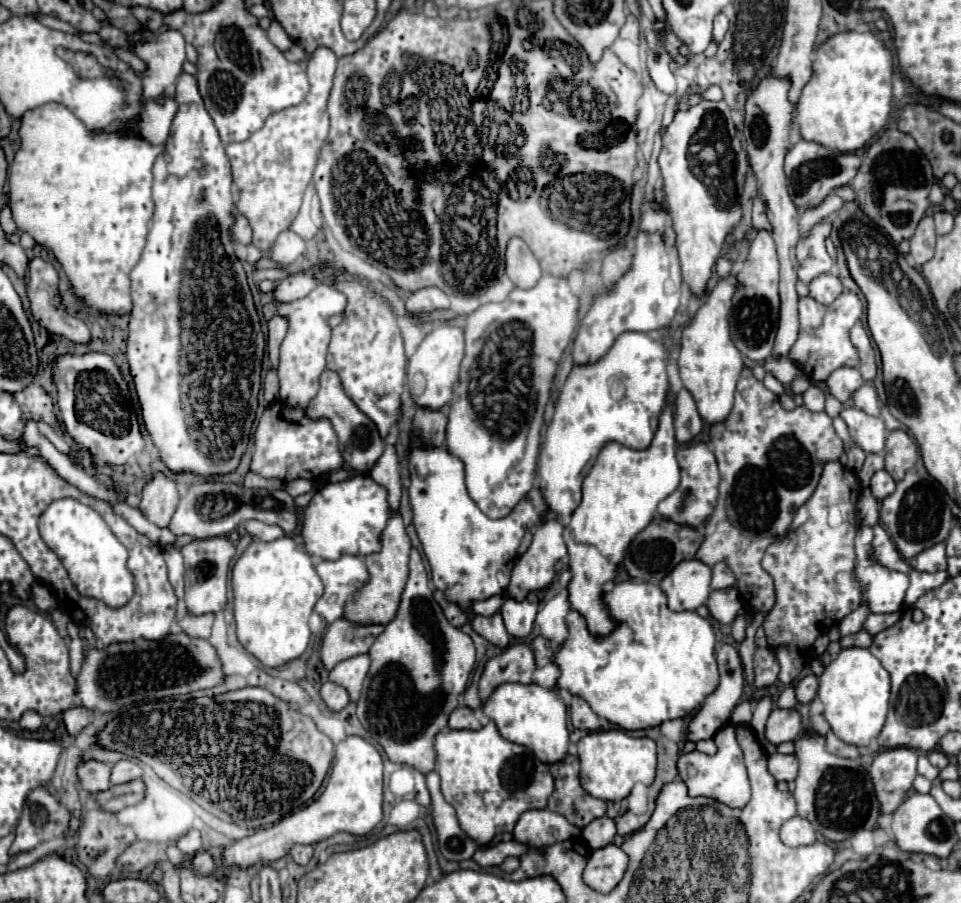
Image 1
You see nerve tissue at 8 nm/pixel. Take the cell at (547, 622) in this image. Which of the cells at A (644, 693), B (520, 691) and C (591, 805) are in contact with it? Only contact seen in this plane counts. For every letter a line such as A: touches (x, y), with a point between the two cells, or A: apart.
A: touches (567, 627)
B: apart
C: apart

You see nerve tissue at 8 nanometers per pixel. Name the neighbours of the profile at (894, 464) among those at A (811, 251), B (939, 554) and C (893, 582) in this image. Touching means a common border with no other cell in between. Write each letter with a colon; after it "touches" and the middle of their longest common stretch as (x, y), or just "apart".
A: apart
B: apart
C: apart

